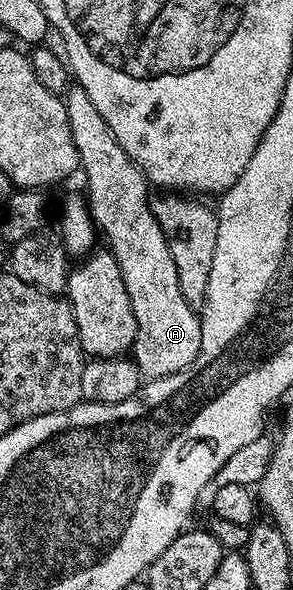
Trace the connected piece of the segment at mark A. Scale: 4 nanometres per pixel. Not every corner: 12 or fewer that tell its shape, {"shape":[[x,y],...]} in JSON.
{"shape":[[79,85],[63,95],[146,379],[186,370],[201,320],[151,183]]}

